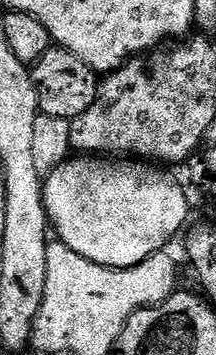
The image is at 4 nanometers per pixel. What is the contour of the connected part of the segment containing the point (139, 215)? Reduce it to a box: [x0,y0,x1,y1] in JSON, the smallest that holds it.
[42,154,190,268]

